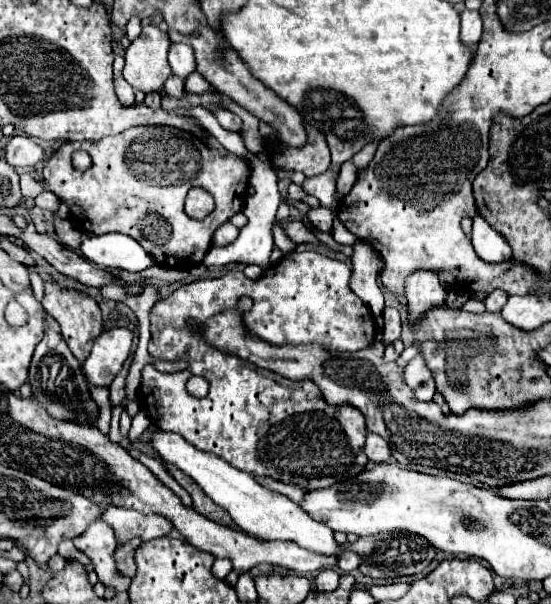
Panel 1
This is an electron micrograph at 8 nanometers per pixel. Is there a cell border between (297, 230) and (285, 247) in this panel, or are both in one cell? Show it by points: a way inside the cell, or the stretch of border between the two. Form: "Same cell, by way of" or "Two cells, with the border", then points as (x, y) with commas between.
Two cells, with the border (278, 223), (285, 230), (288, 237), (297, 244)

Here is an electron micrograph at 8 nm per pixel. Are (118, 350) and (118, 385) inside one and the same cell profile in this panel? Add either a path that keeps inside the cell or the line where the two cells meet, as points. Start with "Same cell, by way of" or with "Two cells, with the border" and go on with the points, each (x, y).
Two cells, with the border (108, 388), (117, 376), (117, 373), (123, 368), (130, 352), (133, 351)

